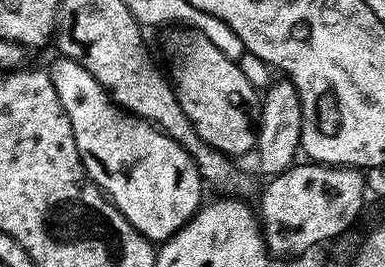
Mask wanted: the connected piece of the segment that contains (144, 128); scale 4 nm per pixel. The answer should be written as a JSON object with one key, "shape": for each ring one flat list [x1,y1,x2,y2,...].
{"shape":[[58,55,57,61,47,68,51,78,51,86,55,86,55,94,59,94,59,102,63,102,63,110,71,122,71,130,75,134,75,146,79,146,79,158,87,170,89,177,101,187,101,191,109,197,110,202,121,211,123,218,146,236,151,242,164,242,172,238,188,220,195,215,203,203,201,188,203,181,193,159,167,134,154,128,147,120,132,115,114,104,112,98,79,62]]}

